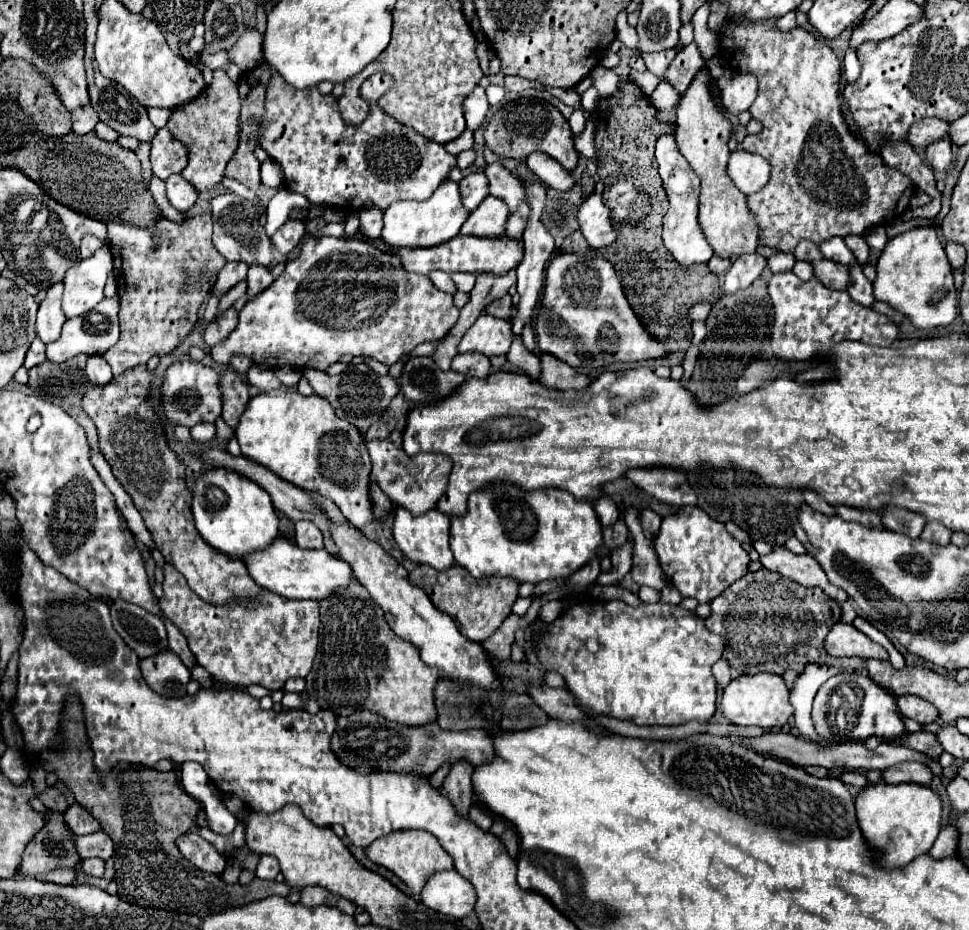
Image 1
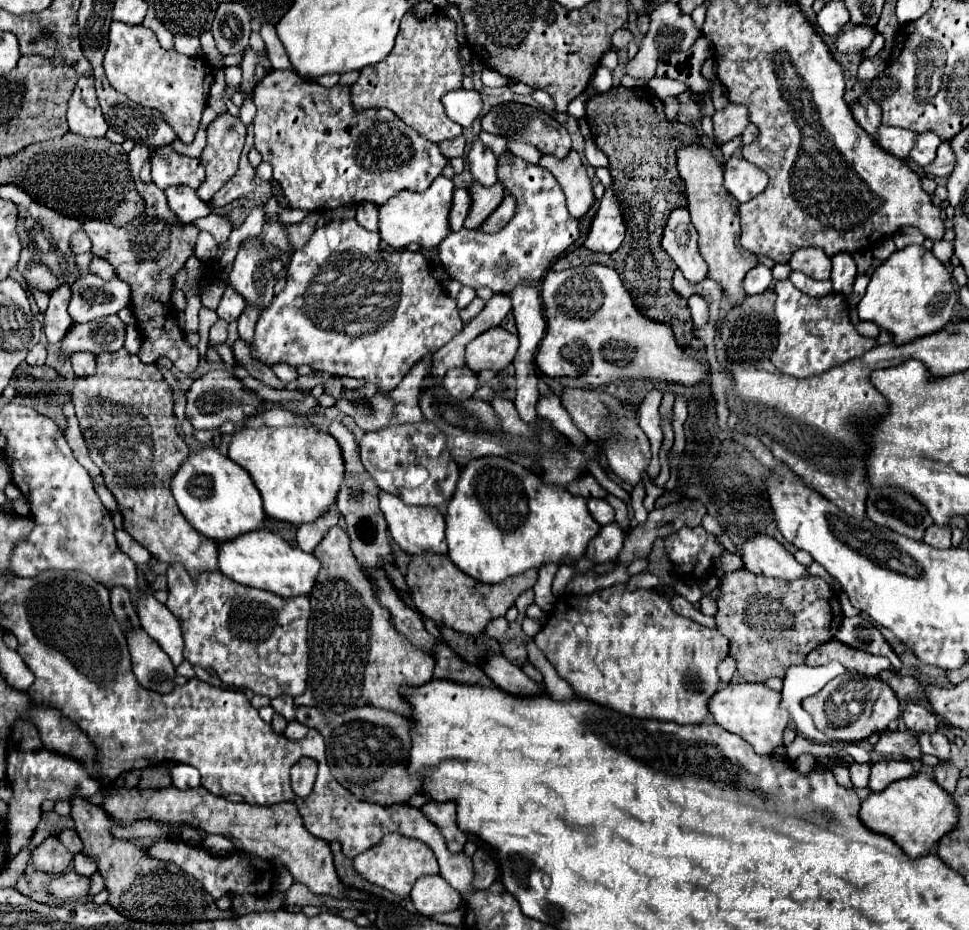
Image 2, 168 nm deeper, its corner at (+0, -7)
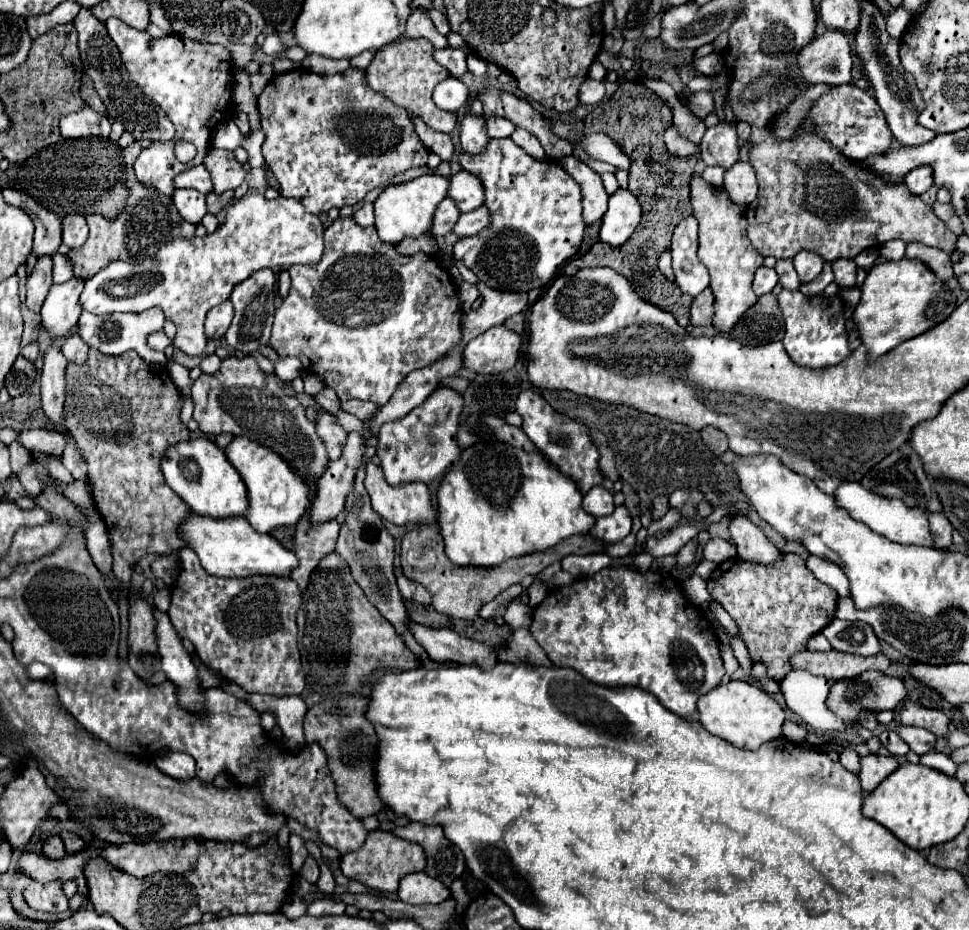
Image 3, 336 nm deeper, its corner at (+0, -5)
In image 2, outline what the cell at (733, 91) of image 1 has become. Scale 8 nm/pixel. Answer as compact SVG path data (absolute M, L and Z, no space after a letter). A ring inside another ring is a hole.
M727 103L723 109L719 109L713 115L713 127L715 127L715 143L723 145L731 141L733 137L741 135L743 129L749 125L749 115L745 105Z

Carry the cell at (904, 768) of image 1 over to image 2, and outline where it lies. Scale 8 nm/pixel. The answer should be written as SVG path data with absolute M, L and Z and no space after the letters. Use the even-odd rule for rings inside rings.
M877 761L871 765L871 779L869 779L869 789L871 791L883 791L891 783L899 779L913 777L915 769L907 761Z

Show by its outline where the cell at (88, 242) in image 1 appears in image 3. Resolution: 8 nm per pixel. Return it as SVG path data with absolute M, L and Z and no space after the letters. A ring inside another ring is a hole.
M65 215L63 217L63 243L69 249L81 247L87 241L87 223L83 215Z

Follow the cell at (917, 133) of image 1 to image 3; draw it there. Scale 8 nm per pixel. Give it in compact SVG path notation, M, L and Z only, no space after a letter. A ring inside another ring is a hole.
M851 83L833 85L829 91L825 91L805 113L803 121L797 125L797 133L803 133L803 131L821 135L837 151L841 151L845 157L853 161L861 161L861 159L867 159L869 155L885 153L891 149L891 143L893 143L893 135L889 131L889 125L877 101L867 91Z

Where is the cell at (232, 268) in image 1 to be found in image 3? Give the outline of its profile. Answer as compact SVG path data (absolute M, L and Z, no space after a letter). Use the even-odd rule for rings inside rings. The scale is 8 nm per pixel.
M225 301L219 307L213 307L207 313L207 319L205 319L205 335L207 335L207 339L209 341L221 339L225 335L225 331L229 329L231 319L233 319L233 305L231 305L231 301Z

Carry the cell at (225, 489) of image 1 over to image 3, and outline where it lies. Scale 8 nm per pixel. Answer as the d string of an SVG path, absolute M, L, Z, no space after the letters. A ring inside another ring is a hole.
M207 437L179 441L165 449L161 459L161 471L167 485L189 505L197 515L207 517L231 517L243 515L247 509L247 489L235 467L227 461L225 453Z

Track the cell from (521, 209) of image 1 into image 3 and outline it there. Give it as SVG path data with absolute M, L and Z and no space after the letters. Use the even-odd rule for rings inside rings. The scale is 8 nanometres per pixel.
M481 205L471 213L461 213L453 227L453 233L457 237L469 237L469 235L477 235L487 225L489 225L489 211L485 205Z

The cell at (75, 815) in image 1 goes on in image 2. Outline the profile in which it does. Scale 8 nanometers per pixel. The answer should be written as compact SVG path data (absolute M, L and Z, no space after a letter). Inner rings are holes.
M63 829L63 831L59 833L59 841L61 841L71 853L77 853L77 851L83 849L83 843L81 843L81 839L79 839L79 835L77 835L75 829Z

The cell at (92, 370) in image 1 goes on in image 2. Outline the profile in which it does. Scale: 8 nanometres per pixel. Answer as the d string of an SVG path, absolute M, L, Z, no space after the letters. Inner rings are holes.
M75 353L71 357L71 363L73 363L75 375L79 375L79 377L87 377L87 375L93 375L97 371L95 355L91 355L91 353Z

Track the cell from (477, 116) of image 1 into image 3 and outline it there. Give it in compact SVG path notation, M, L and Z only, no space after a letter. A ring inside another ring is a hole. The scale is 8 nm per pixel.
M449 77L433 89L433 101L443 111L459 111L469 101L469 89L461 79Z

